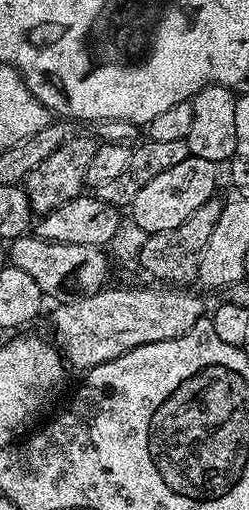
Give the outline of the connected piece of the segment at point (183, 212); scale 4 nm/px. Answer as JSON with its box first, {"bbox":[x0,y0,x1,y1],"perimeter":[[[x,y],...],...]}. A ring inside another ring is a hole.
{"bbox":[129,157,216,235],"perimeter":[[[190,157],[181,160],[181,164],[168,168],[166,172],[153,176],[153,180],[149,180],[149,184],[145,184],[145,188],[133,196],[129,207],[136,228],[143,230],[144,235],[149,235],[177,228],[177,224],[185,224],[185,220],[189,220],[189,216],[193,216],[201,204],[216,197],[215,170],[216,163]]]}

